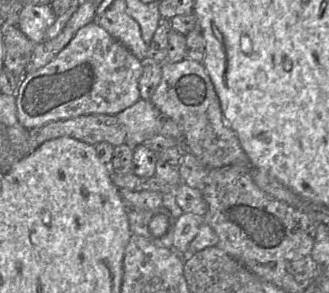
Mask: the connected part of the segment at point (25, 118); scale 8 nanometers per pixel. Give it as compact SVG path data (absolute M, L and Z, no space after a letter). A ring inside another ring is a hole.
M97 21L80 28L71 41L42 68L24 73L16 93L19 123L31 130L47 123L89 114L117 115L140 99L139 80L144 62L138 60L121 42L104 30Z

